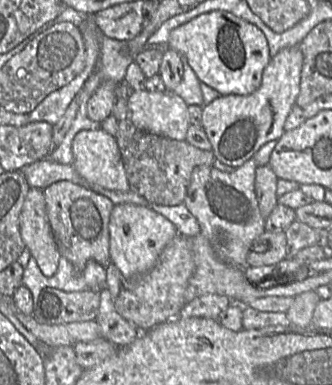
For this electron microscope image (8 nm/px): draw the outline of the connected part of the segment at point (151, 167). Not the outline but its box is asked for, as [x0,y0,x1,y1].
[111,80,215,205]

